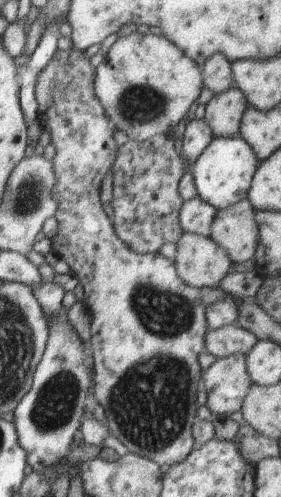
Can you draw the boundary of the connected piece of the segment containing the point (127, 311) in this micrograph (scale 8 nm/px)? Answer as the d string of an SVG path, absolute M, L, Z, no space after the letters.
M72 46L68 50L56 50L50 63L38 74L35 84L35 97L39 104L39 122L40 125L49 131L51 136L50 148L54 149L56 154L52 159L54 171L56 172L57 184L53 187L54 198L58 202L58 209L55 218L58 222L56 235L51 239L51 248L53 252L62 258L71 268L74 275L83 286L83 302L86 305L87 312L91 318L91 340L90 350L92 351L92 361L94 369L94 382L92 394L98 405L105 409L107 425L109 432L113 434L131 453L135 453L148 459L154 460L157 464L163 466L168 464L170 467L182 463L196 448L194 439L194 426L197 420L197 394L199 394L199 379L201 364L199 364L199 354L206 350L206 334L209 332L206 310L210 304L215 301L228 297L224 289L217 287L197 288L188 285L186 281L179 276L178 265L174 259L165 258L158 253L139 253L133 250L126 242L121 240L113 227L113 218L109 215L107 208L101 202L101 186L103 178L115 168L118 160L117 142L115 142L115 132L105 116L104 106L96 95L96 84L98 69L91 64L91 57L85 54L85 51Z

